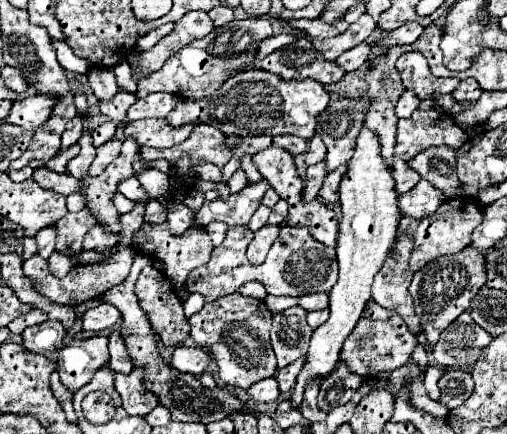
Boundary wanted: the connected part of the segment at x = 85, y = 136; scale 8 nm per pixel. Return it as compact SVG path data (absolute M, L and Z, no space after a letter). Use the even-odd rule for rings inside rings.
M80 112L78 118L82 120L82 126L84 126L82 136L80 136L80 140L78 140L78 144L82 146L82 150L80 150L80 154L72 160L72 164L68 162L68 174L72 174L76 180L82 182L84 178L88 178L88 168L90 168L94 156L96 156L96 148L94 148L94 144L92 144L92 132L88 130L88 122L90 122L92 114Z

